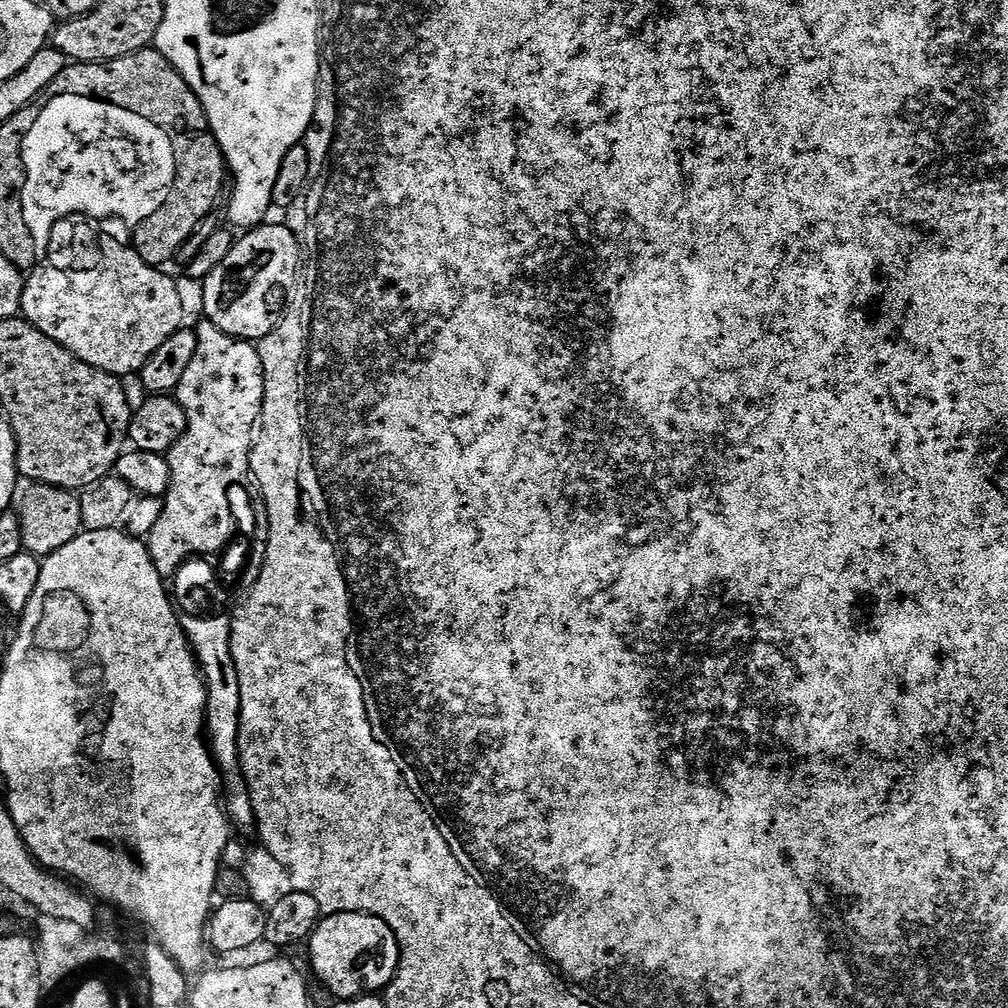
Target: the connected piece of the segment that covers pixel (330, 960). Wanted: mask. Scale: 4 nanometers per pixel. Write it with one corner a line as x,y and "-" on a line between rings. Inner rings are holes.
339,912
324,916
313,930
306,947
317,978
336,995
337,1001
356,1000
359,996
379,993
382,988
380,974
395,975
400,965
400,947
390,926
364,912

